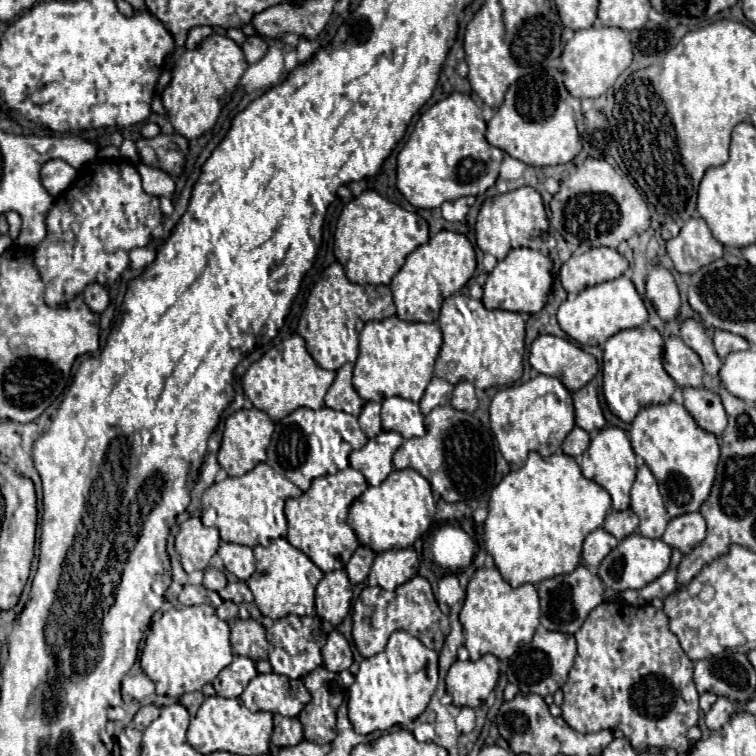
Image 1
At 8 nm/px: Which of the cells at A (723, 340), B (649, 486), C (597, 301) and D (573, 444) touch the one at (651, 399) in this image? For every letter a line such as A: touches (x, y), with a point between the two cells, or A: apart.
A: apart
B: apart
C: touches (621, 330)
D: apart

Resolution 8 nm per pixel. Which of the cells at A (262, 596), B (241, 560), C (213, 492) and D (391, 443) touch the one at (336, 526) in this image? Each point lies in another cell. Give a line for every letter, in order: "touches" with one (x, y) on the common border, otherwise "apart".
A: touches (305, 555)
B: apart
C: touches (284, 509)
D: touches (361, 473)

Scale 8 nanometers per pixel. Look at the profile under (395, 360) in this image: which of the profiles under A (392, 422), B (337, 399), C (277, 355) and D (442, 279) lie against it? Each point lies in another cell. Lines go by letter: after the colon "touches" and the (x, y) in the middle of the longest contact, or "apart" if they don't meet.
A: touches (401, 397)
B: touches (353, 385)
C: apart
D: touches (414, 321)

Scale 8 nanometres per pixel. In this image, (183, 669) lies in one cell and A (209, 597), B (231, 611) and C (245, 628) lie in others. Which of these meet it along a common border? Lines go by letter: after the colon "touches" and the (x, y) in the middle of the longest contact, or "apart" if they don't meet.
A: touches (198, 604)
B: touches (221, 618)
C: touches (229, 641)

